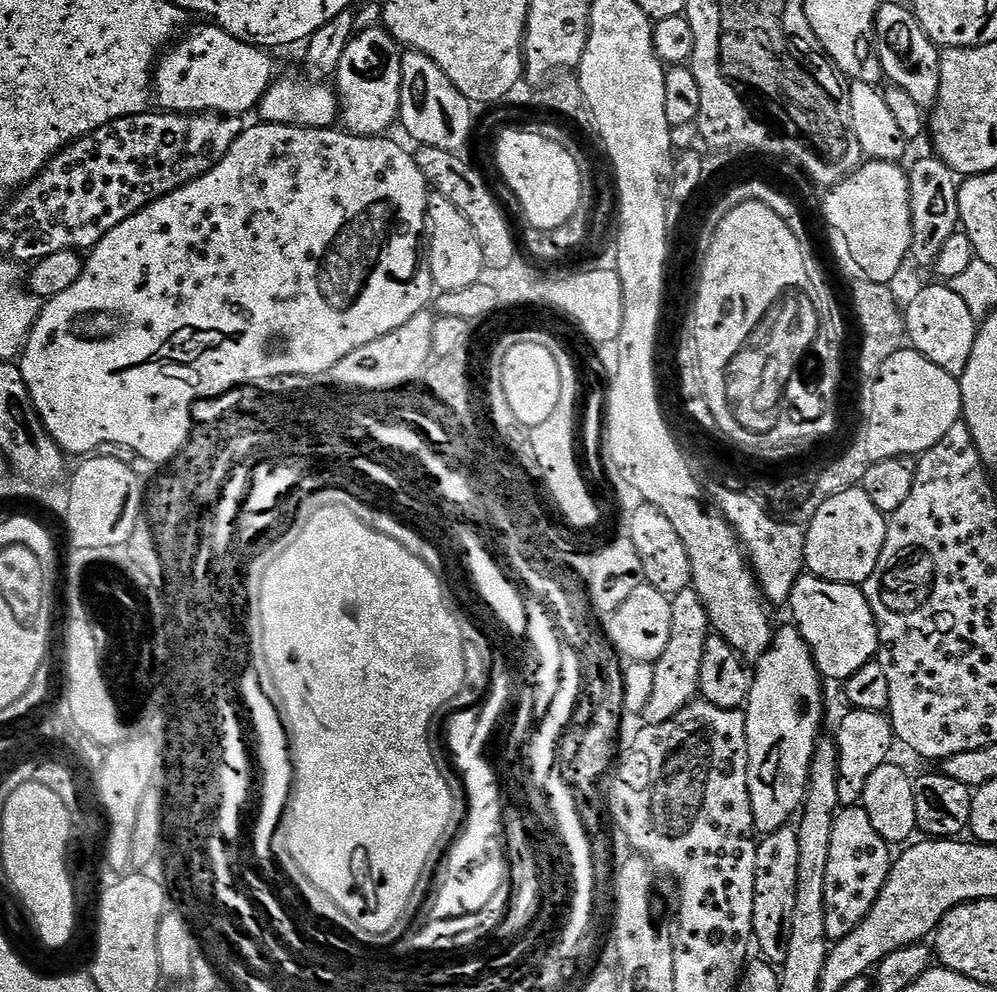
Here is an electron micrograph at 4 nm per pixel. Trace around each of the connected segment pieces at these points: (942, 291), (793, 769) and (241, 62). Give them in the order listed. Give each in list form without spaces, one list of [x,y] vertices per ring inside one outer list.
[[[947,283],[928,284],[903,309],[904,325],[908,331],[907,343],[922,353],[934,366],[942,366],[946,374],[959,377],[970,362],[970,354],[976,345],[978,321],[969,307]]]
[[[788,626],[781,632],[779,629],[772,637],[772,645],[755,664],[744,718],[748,735],[748,785],[756,831],[767,834],[785,827],[791,821],[788,819],[792,815],[793,819],[801,811],[808,790],[808,777],[812,771],[812,756],[818,743],[816,735],[820,732],[819,724],[824,720],[825,685],[820,671],[816,669],[812,651],[794,626]]]
[[[193,27],[159,57],[154,68],[154,100],[163,111],[219,112],[243,117],[251,108],[259,109],[260,100],[274,79],[272,60],[268,57],[271,55],[234,38],[225,28],[211,27]]]

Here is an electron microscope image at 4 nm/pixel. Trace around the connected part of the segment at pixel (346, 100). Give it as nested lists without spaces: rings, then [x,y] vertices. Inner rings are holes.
[[[382,26],[353,35],[339,62],[334,78],[340,118],[345,129],[355,136],[385,135],[400,117],[403,47]]]

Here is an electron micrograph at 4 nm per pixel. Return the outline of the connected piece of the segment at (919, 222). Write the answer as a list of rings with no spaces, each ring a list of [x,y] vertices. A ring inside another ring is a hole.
[[[935,154],[924,156],[907,169],[912,211],[911,259],[920,264],[935,265],[950,234],[961,231],[959,194],[961,177]]]

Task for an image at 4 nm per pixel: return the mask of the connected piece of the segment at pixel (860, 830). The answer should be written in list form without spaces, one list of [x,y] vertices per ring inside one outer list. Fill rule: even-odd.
[[[862,806],[844,808],[834,822],[830,863],[826,866],[826,934],[829,941],[846,938],[870,914],[892,869],[893,849],[878,834]]]

